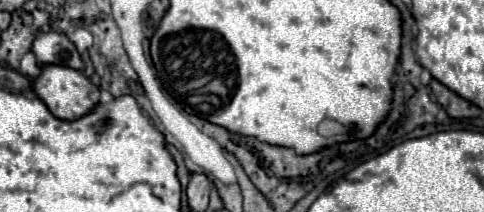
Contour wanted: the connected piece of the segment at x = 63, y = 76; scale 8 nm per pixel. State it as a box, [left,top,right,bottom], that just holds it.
[32,64,100,120]

